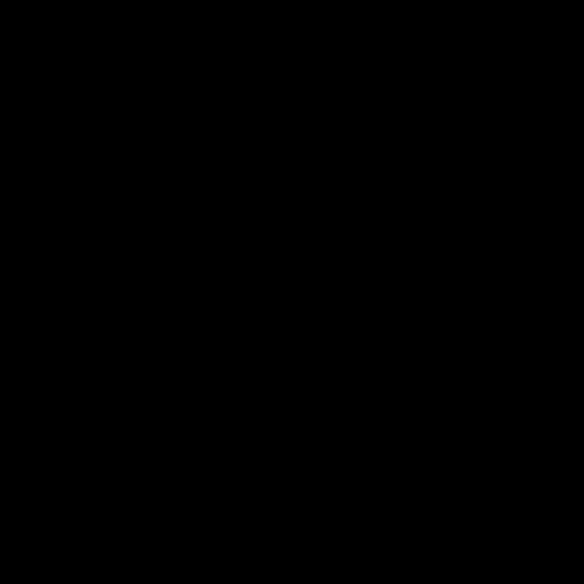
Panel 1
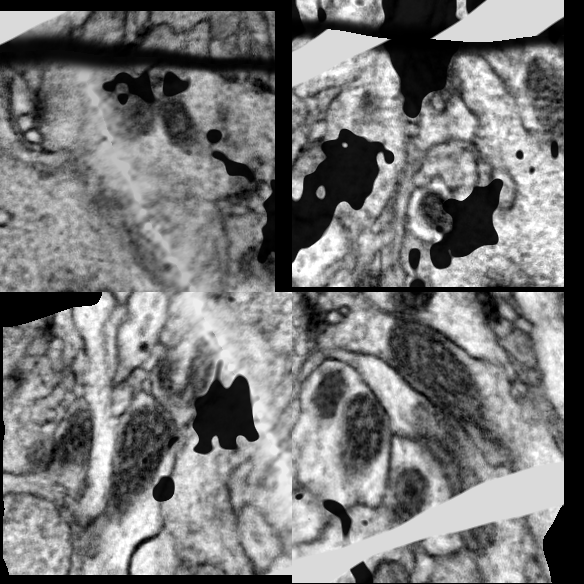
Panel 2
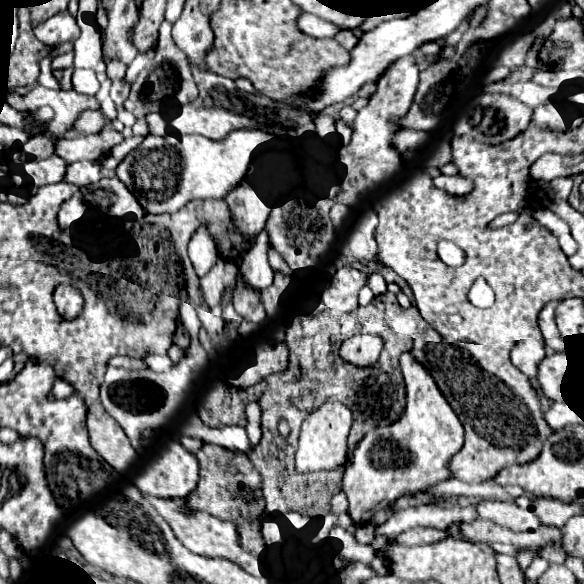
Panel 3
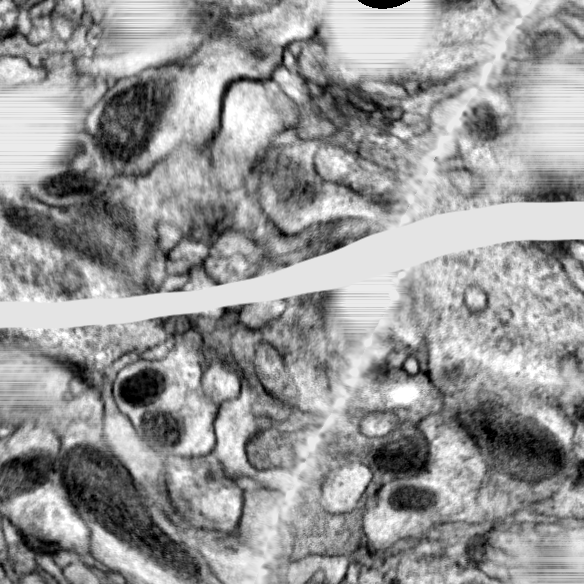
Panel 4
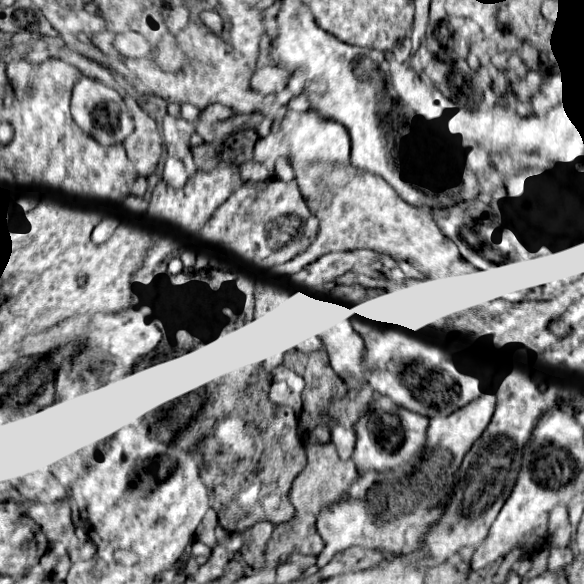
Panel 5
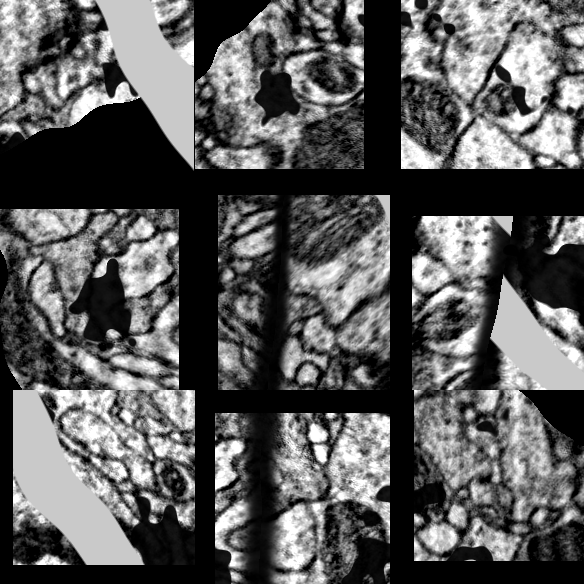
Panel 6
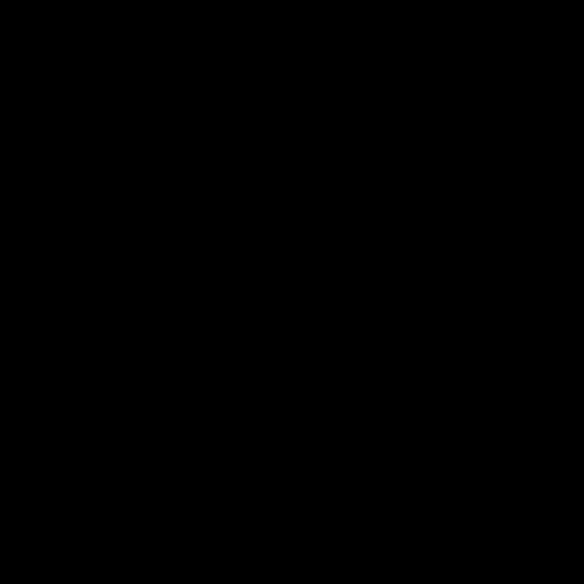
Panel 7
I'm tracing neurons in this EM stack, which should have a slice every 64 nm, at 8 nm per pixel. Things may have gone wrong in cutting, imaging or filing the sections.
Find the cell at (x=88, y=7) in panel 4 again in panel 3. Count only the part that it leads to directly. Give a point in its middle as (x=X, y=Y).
(x=115, y=43)

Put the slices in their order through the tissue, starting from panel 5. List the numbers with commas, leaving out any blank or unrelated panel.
5, 2, 4, 3, 6

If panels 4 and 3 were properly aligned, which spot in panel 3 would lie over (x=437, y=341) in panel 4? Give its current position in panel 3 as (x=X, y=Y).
(x=419, y=283)

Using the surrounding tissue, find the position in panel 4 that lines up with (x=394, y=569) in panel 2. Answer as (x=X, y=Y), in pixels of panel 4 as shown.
(x=254, y=457)

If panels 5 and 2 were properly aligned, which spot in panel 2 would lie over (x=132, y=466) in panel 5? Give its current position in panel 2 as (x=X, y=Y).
(x=178, y=147)

